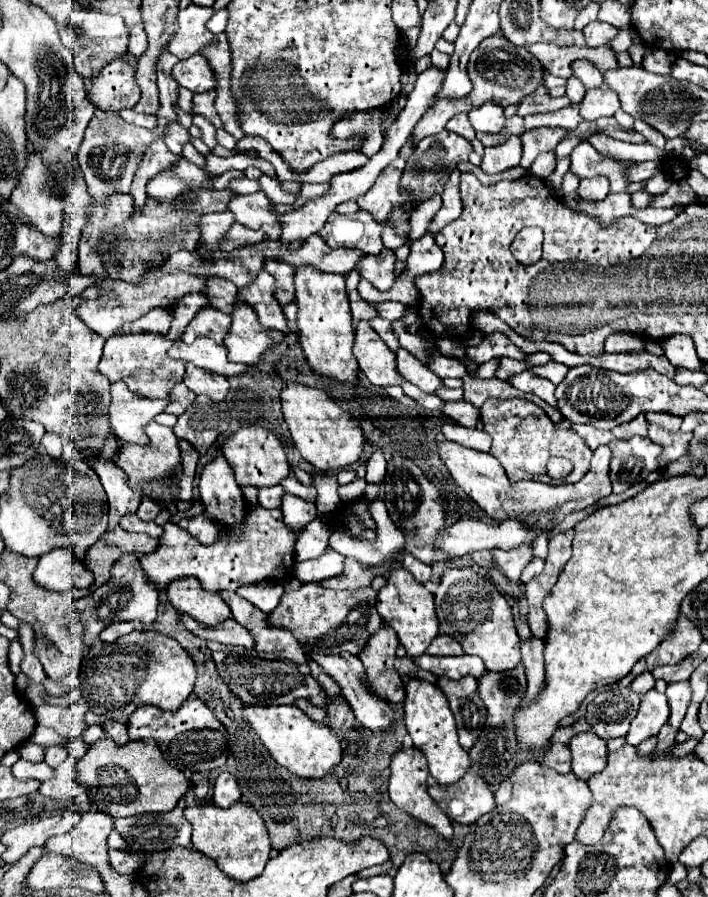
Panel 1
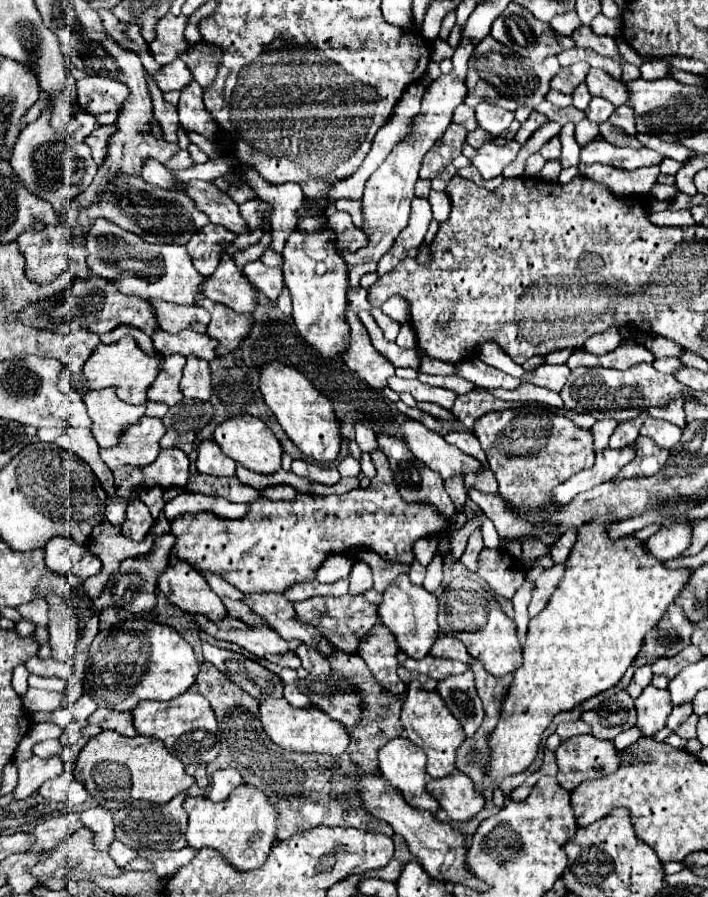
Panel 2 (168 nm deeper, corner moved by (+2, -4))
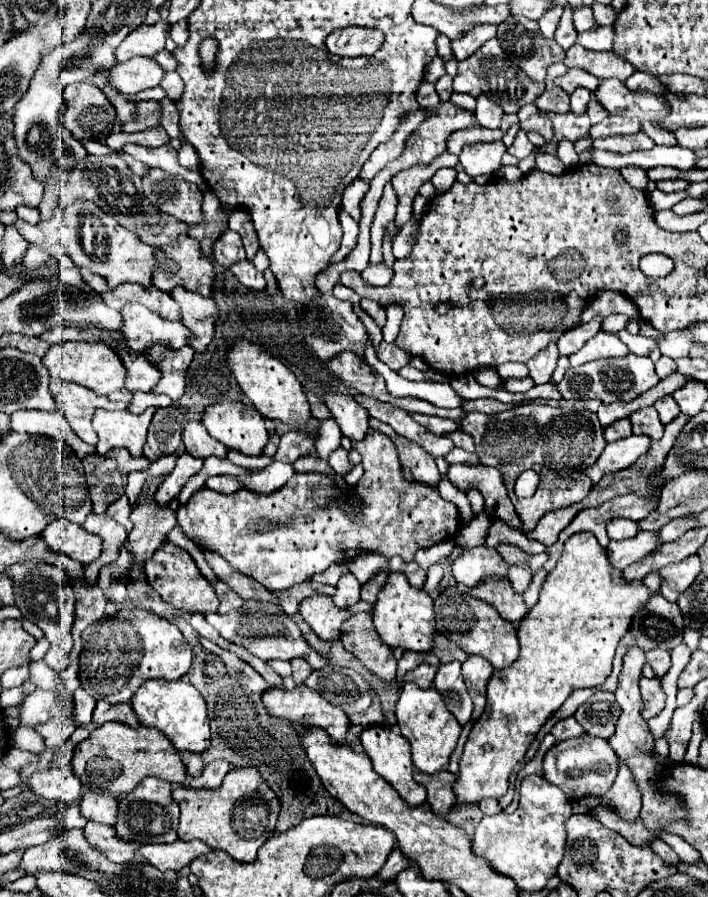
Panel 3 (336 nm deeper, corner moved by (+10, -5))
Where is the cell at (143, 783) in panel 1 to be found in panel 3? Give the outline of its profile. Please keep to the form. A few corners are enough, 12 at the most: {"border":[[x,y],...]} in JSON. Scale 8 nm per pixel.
{"border":[[106,722],[74,748],[86,788],[116,796],[146,776],[184,784],[158,728]]}

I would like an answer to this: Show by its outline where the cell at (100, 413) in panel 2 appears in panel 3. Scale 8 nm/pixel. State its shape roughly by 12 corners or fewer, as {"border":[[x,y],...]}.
{"border":[[64,384],[54,396],[72,430],[96,444],[92,414],[96,408],[124,410],[86,386]]}

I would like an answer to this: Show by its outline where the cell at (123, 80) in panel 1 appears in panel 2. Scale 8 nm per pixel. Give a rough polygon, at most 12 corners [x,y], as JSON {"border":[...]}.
{"border":[[106,75],[78,81],[78,103],[100,125],[116,123],[130,91]]}

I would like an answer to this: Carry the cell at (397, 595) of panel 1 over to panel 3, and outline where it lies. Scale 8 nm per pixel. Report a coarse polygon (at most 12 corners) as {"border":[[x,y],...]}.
{"border":[[390,572],[372,610],[390,648],[430,652],[432,598]]}

